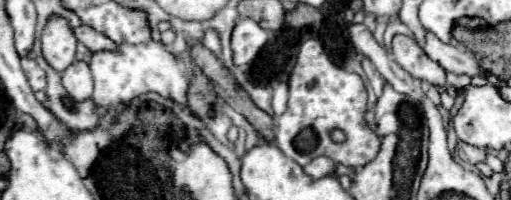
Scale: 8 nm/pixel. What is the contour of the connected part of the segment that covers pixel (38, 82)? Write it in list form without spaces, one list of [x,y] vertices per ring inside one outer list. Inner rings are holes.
[[[24,57],[24,59],[22,59],[22,71],[24,71],[24,75],[28,77],[28,83],[30,83],[32,91],[42,91],[42,89],[46,87],[44,71],[36,65],[36,61],[34,61],[34,59]]]

